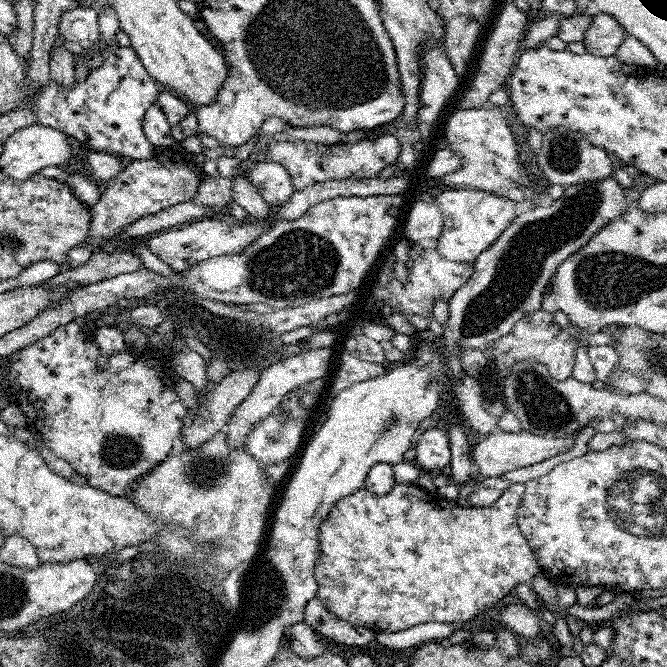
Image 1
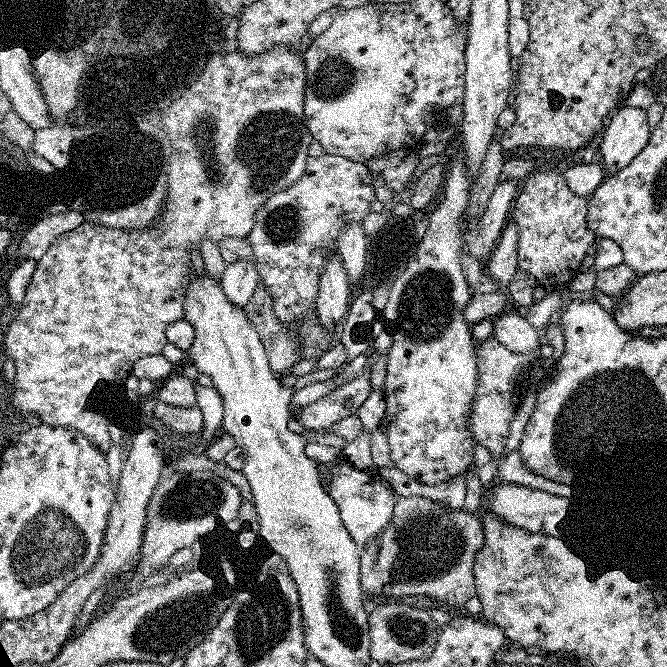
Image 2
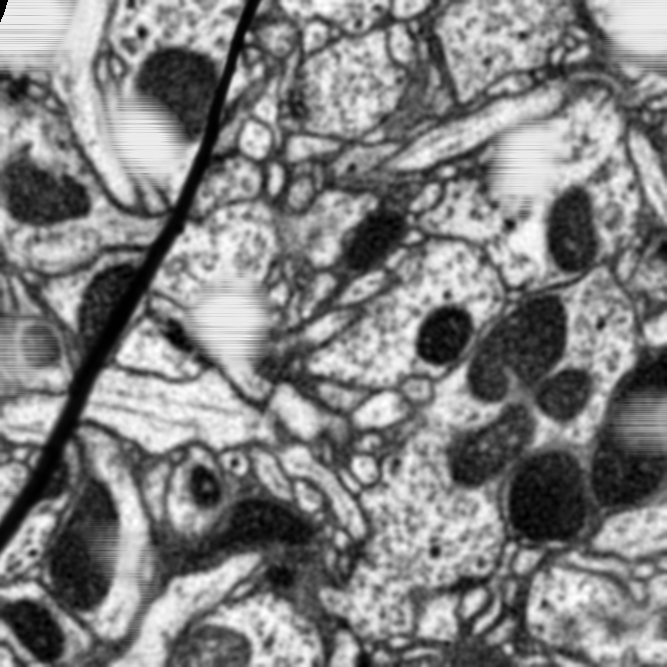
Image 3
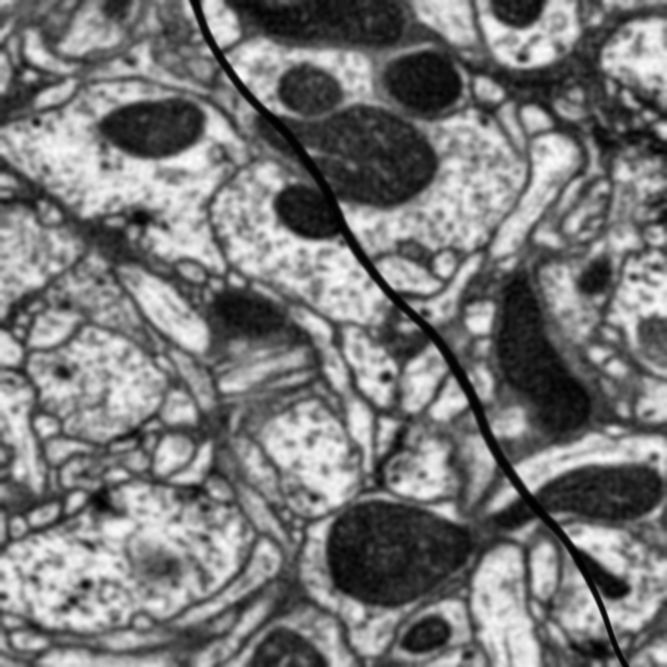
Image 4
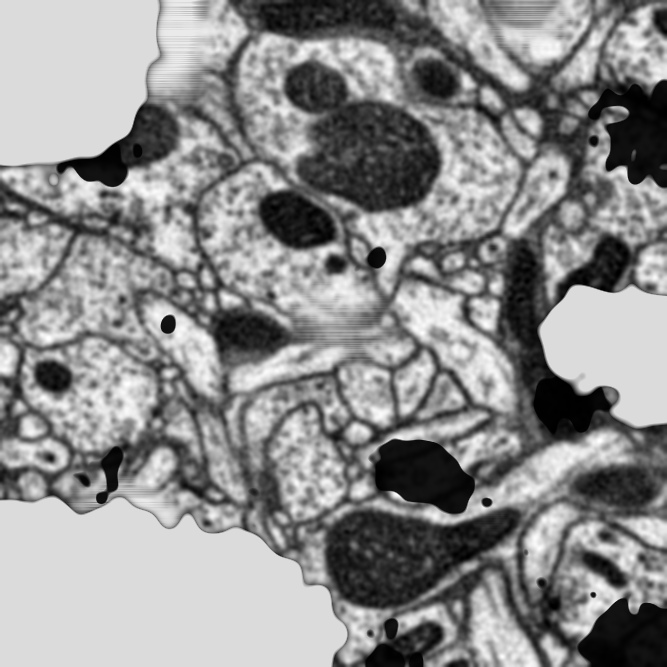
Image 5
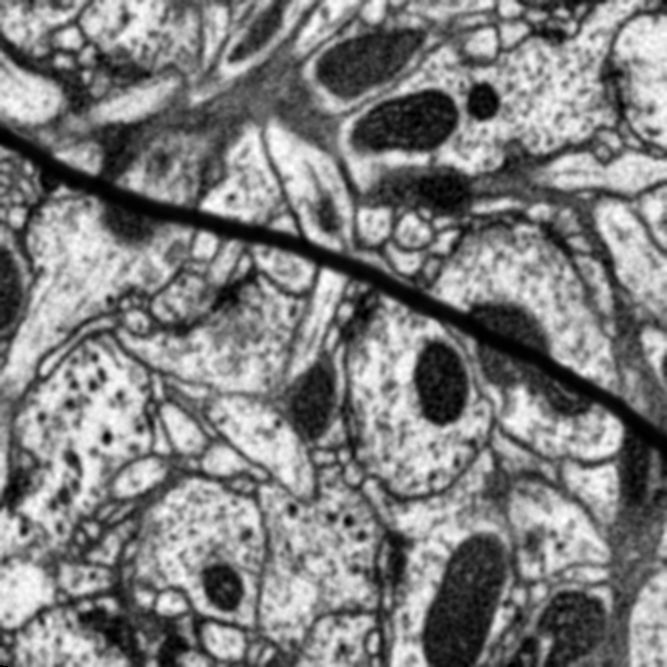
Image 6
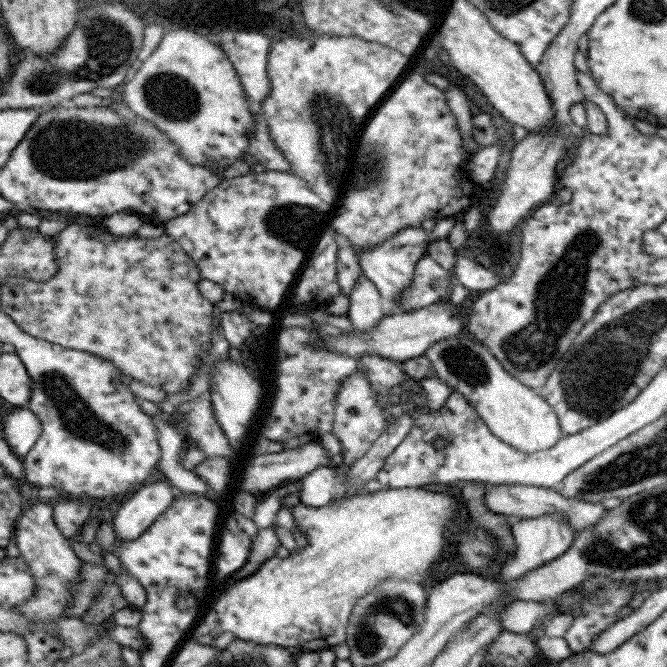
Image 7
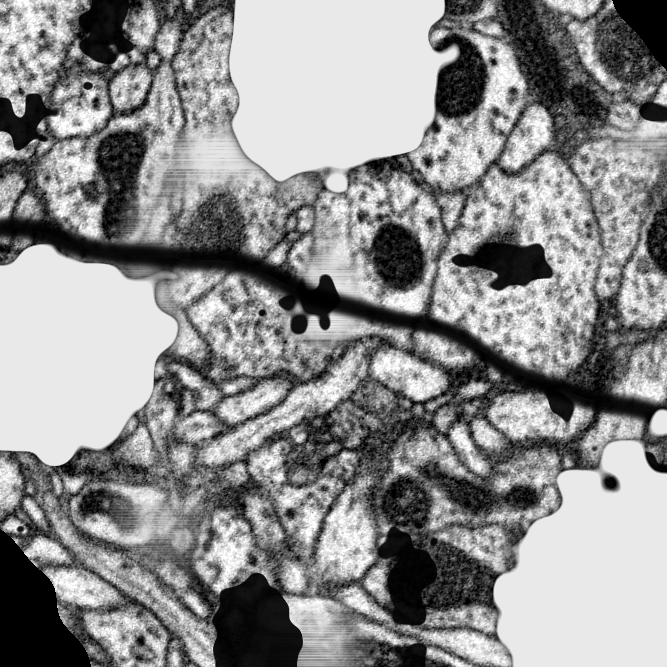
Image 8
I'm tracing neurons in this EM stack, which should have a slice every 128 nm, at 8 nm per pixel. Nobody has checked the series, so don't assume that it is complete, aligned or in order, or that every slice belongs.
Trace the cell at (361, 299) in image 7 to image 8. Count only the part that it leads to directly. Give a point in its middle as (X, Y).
(308, 401)

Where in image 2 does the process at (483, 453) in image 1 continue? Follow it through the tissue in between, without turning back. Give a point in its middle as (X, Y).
(38, 639)

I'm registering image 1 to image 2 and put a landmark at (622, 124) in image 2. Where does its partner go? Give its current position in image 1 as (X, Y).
(30, 155)

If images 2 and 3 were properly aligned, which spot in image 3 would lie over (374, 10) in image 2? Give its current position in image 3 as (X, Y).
(627, 198)

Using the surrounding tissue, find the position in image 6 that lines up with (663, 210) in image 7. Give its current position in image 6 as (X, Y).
(527, 45)

